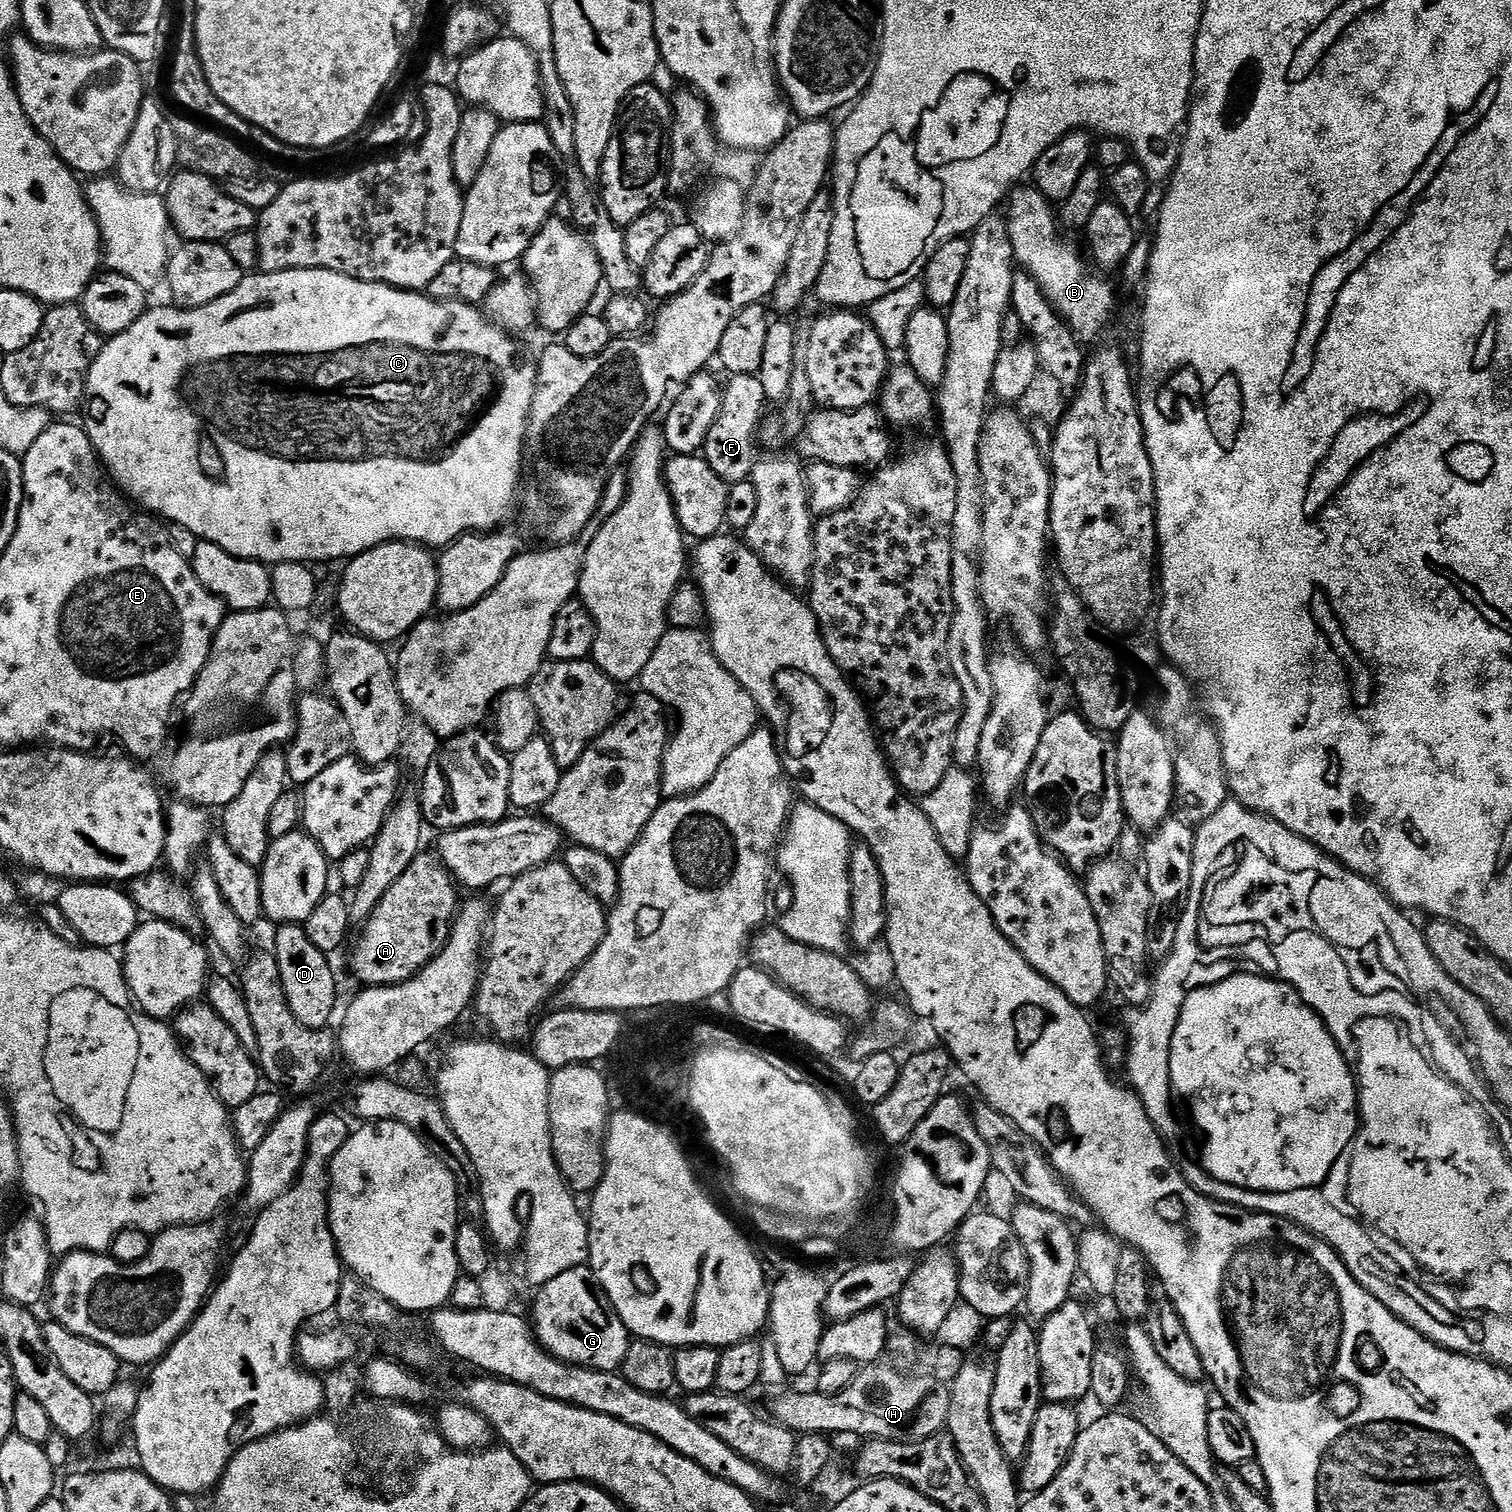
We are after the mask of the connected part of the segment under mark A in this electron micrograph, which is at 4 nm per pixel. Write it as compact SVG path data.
M421 854L414 858L410 866L406 866L406 874L386 890L386 898L378 902L374 914L364 921L360 941L352 952L352 972L364 986L383 986L385 984L401 984L414 974L423 970L429 962L444 949L444 943L452 933L452 922L462 903L458 885L452 879L452 873L445 868L439 855Z

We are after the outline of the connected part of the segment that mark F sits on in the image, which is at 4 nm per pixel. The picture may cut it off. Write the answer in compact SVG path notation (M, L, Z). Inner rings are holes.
M759 375L732 376L729 384L723 385L722 406L714 426L710 426L710 434L706 434L706 442L702 449L702 457L709 464L710 469L724 483L731 486L749 479L758 461L758 433L762 421L765 419L764 404L769 403L766 390L762 390Z

